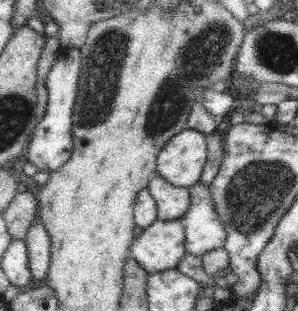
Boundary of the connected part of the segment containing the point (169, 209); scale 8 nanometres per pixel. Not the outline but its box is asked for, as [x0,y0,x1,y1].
[146,175,191,221]

